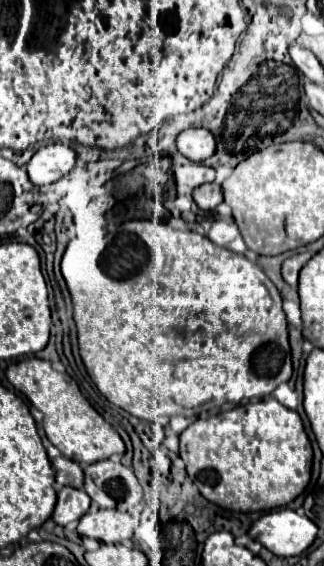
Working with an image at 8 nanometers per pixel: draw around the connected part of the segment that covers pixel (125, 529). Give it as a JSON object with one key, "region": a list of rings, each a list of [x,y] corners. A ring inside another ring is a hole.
{"region":[[[96,505],[78,523],[80,537],[90,537],[102,543],[120,543],[132,539],[134,529],[136,521],[130,509],[98,509]]]}

